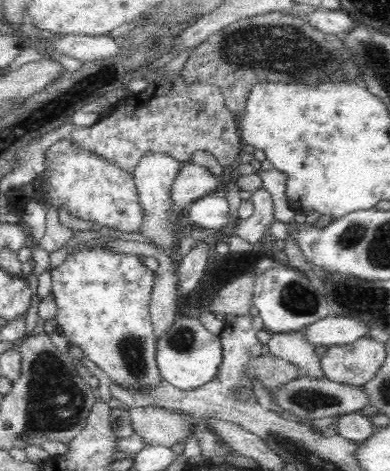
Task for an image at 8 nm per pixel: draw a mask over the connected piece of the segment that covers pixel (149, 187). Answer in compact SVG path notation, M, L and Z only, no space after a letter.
M147 152L134 169L133 181L137 188L137 195L140 197L141 208L145 212L145 229L141 235L148 237L155 248L171 254L177 245L177 237L183 235L183 224L180 218L172 211L172 201L170 201L169 189L174 179L181 169L180 161L171 157L167 153Z

